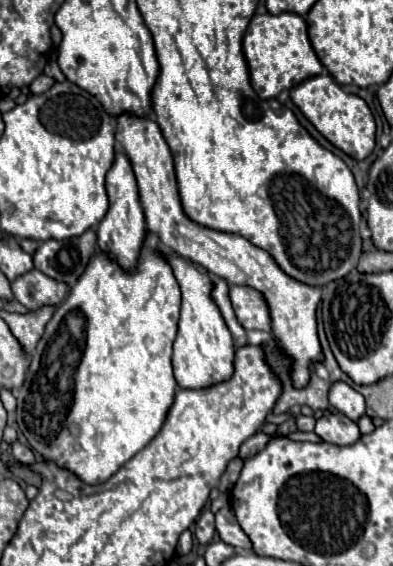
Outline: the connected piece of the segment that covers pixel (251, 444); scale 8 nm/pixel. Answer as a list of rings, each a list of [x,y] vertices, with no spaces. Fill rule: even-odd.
[[[257,431],[253,437],[249,437],[249,439],[241,445],[241,449],[239,449],[239,459],[249,459],[249,457],[253,457],[255,453],[259,453],[259,451],[267,445],[269,439],[271,439],[271,437],[269,437],[267,433]]]

